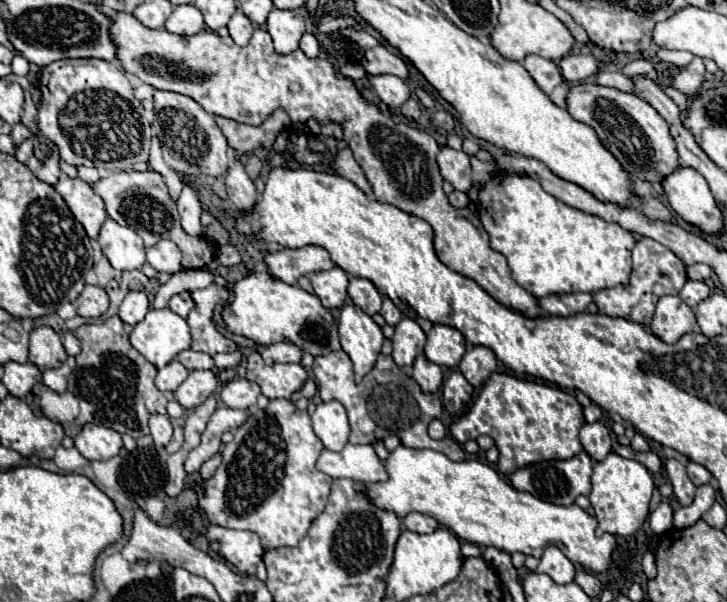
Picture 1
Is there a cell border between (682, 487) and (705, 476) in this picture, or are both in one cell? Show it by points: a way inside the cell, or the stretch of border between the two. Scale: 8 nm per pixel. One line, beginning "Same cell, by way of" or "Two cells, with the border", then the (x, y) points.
Two cells, with the border (685, 463), (687, 475), (689, 476), (689, 479), (691, 479), (691, 481), (693, 482), (693, 485), (696, 485), (696, 487)

